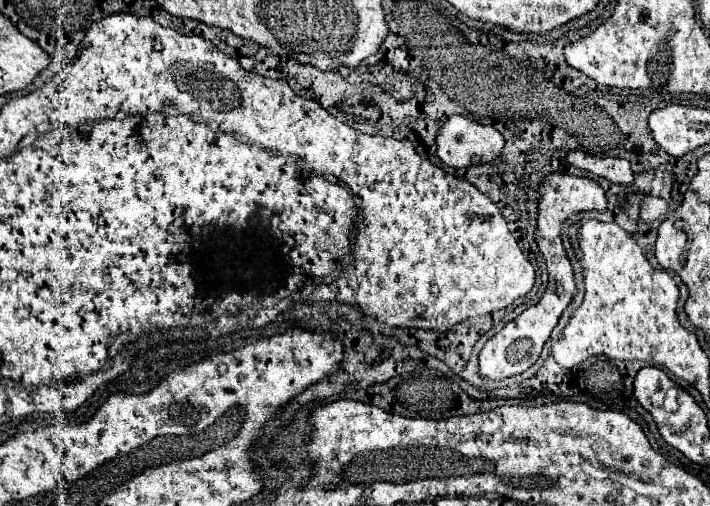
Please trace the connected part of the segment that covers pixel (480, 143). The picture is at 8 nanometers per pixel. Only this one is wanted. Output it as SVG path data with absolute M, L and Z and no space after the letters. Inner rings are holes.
M450 115L436 133L436 155L448 167L470 167L470 165L484 165L500 155L504 147L504 137L490 125L480 125L470 121L464 115Z

